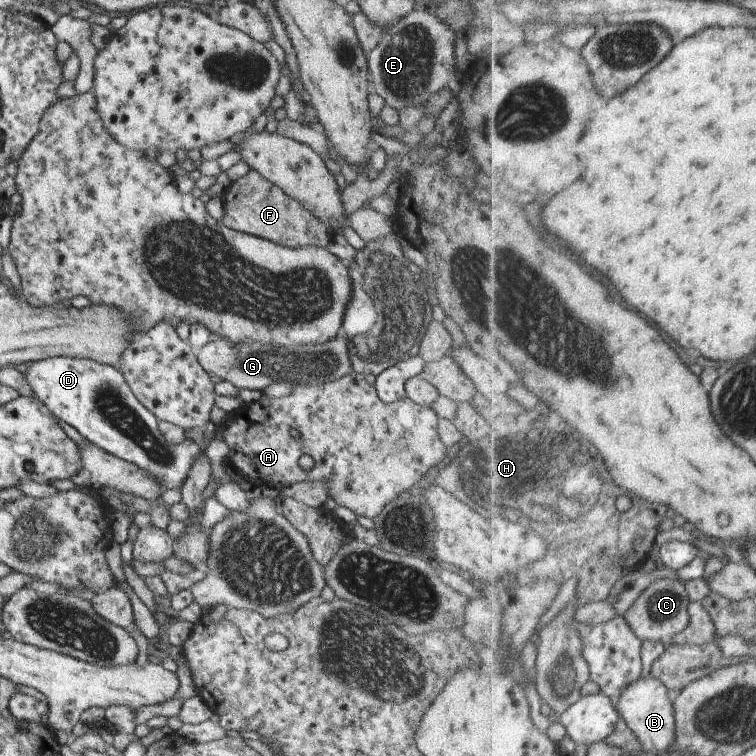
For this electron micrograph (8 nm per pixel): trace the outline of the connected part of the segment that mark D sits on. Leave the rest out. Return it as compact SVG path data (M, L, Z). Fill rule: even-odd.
M49 357L27 363L23 376L34 396L48 408L54 417L75 428L86 441L97 448L151 473L160 482L163 490L179 489L191 463L201 453L198 444L190 438L184 438L178 445L172 445L162 437L157 426L159 420L135 398L121 371L117 368L91 359Z

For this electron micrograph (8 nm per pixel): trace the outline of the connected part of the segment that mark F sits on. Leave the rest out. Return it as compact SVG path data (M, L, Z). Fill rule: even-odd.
M249 169L245 175L230 182L220 200L224 206L221 224L227 228L293 248L329 244L331 234L328 228L256 170Z

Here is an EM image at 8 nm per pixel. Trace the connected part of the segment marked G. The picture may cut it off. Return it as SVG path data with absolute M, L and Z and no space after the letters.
M342 333L321 344L287 348L252 340L240 345L222 339L202 346L196 359L207 374L229 381L238 391L247 388L259 390L261 394L265 386L274 382L289 381L292 386L317 386L337 380L351 370L346 340Z

